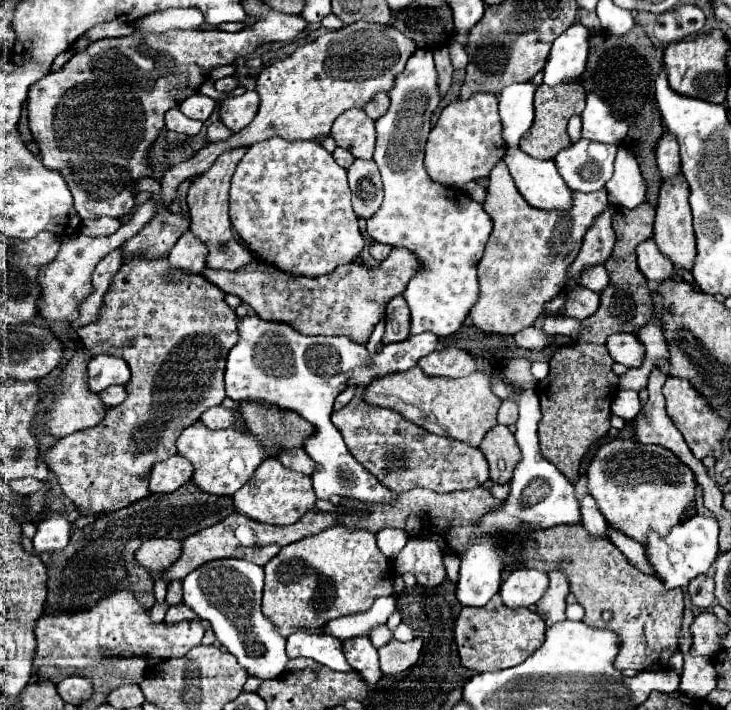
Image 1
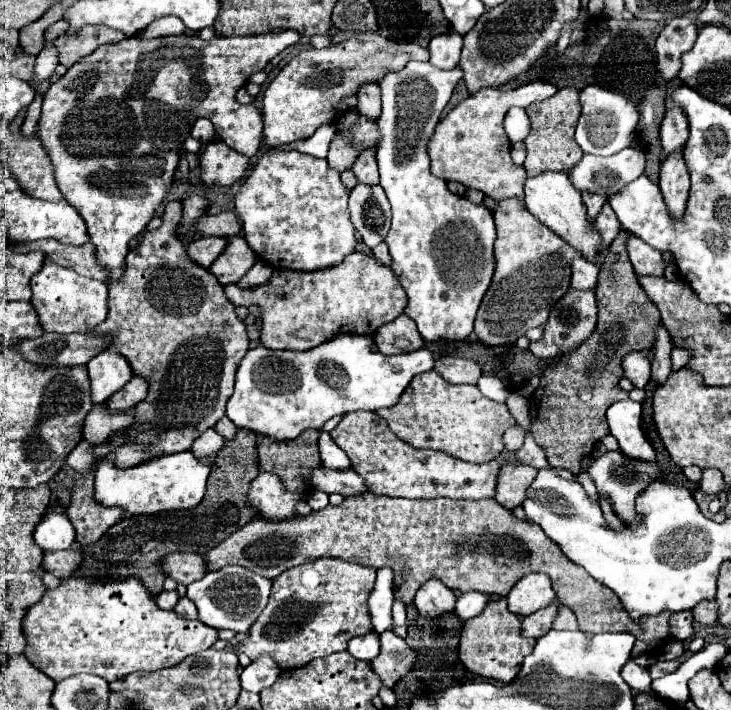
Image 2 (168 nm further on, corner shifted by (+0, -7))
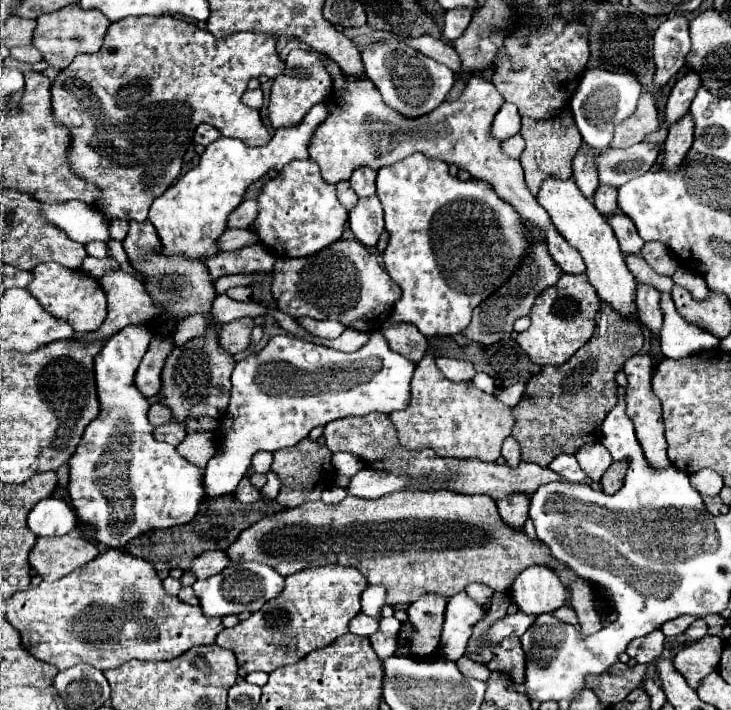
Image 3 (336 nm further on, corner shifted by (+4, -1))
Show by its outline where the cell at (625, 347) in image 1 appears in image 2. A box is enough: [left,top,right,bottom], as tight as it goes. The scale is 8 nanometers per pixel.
[624,352,650,386]

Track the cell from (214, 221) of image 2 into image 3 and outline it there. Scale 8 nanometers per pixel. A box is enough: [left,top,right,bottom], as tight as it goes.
[228,200,258,228]

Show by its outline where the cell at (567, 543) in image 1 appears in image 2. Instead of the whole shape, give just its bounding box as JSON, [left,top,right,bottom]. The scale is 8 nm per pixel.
[206,492,670,656]

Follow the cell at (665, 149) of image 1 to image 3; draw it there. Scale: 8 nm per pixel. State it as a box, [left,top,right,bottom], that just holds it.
[664,72,700,126]

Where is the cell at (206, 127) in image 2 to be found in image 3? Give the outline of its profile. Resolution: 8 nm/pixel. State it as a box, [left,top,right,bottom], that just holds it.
[194,124,220,146]

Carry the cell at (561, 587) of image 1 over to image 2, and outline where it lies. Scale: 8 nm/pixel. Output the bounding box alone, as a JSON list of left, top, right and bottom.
[522,602,556,638]

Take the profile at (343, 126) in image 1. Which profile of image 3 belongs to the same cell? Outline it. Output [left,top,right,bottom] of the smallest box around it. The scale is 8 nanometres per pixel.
[350,166,376,196]

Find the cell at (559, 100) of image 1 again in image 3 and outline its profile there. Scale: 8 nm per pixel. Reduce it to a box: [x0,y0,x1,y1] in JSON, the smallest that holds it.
[520,108,582,194]

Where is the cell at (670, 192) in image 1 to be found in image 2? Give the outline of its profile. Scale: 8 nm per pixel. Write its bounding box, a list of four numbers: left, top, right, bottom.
[660,152,690,218]

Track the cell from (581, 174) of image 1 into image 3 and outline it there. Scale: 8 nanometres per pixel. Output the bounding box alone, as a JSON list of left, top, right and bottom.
[594,142,662,188]

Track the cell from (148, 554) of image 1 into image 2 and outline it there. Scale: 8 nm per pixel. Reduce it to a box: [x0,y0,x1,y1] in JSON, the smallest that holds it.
[164,552,208,584]

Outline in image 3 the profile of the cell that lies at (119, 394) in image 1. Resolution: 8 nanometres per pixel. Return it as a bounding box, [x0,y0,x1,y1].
[134,336,174,398]

